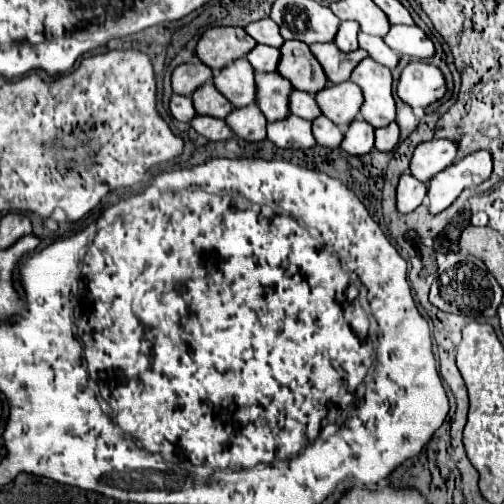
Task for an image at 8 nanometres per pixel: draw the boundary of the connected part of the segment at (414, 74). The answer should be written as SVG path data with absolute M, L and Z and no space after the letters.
M410 62L402 70L396 86L396 96L412 108L426 108L428 104L440 100L444 92L446 84L442 72L436 66L424 62Z

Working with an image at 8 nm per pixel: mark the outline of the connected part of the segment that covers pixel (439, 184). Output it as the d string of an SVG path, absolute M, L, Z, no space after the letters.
M486 150L472 152L458 160L456 164L448 166L446 170L438 172L428 182L428 210L430 214L440 214L446 210L464 188L478 186L488 180L492 174L492 156Z

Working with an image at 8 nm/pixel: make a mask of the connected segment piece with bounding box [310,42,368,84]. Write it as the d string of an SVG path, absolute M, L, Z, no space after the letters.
M324 42L324 44L310 44L312 54L320 62L328 82L338 84L350 78L350 70L368 54L364 50L354 50L354 52L342 52L334 42Z

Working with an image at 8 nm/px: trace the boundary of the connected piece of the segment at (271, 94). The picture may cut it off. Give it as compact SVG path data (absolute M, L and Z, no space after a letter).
M256 72L256 106L262 110L268 122L284 118L288 114L288 96L290 96L290 82L282 78L278 72L260 74Z

